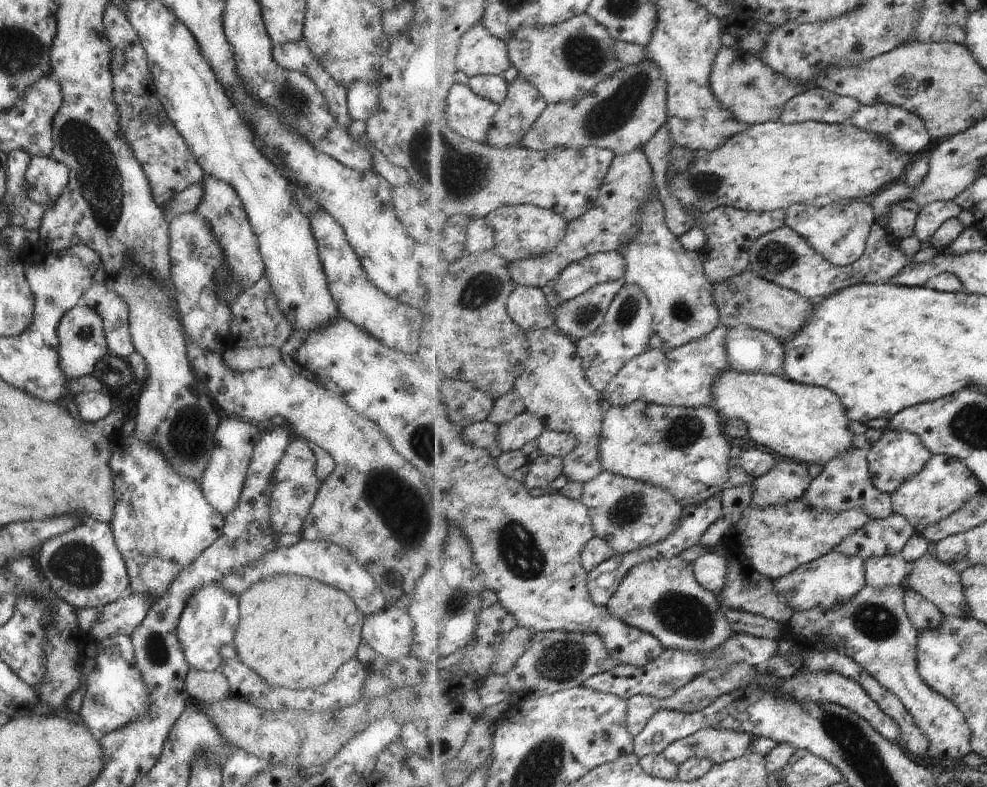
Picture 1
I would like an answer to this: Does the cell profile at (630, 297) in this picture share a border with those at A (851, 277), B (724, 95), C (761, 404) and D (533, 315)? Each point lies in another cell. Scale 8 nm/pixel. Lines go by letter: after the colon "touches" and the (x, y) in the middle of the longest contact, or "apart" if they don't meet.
A: apart
B: apart
C: apart
D: apart

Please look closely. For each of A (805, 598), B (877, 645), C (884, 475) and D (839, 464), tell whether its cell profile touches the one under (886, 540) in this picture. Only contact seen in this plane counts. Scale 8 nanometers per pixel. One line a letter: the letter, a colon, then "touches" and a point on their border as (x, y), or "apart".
A: touches (849, 555)
B: apart
C: apart
D: touches (883, 518)

